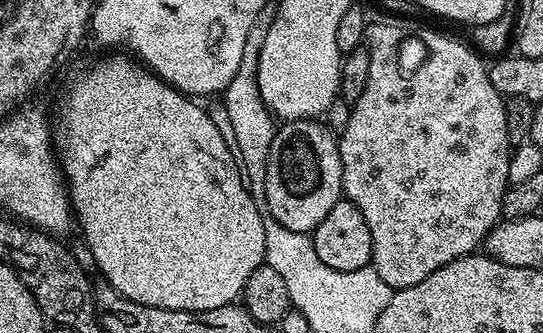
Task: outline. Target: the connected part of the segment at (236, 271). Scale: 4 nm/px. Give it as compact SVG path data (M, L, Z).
M108 53L105 59L97 61L93 67L84 67L72 80L68 83L68 88L64 91L64 108L60 111L60 131L58 127L58 159L62 164L64 172L64 181L68 189L68 198L72 200L72 209L74 212L75 222L80 223L80 231L84 234L84 243L88 246L88 251L92 254L92 259L96 262L96 267L101 271L103 282L109 283L116 292L122 297L126 297L130 301L138 301L142 305L158 305L158 309L182 309L183 311L205 311L206 309L218 309L227 303L236 303L244 294L244 286L246 281L250 281L250 273L254 273L254 269L265 266L264 250L266 249L266 233L264 225L265 216L262 214L262 207L259 202L252 199L249 192L246 191L242 181L242 173L235 163L234 157L231 155L231 147L228 144L225 132L220 132L220 127L199 107L195 98L183 95L178 89L174 89L166 81L162 81L155 73L148 70L143 63L137 61L128 53Z

